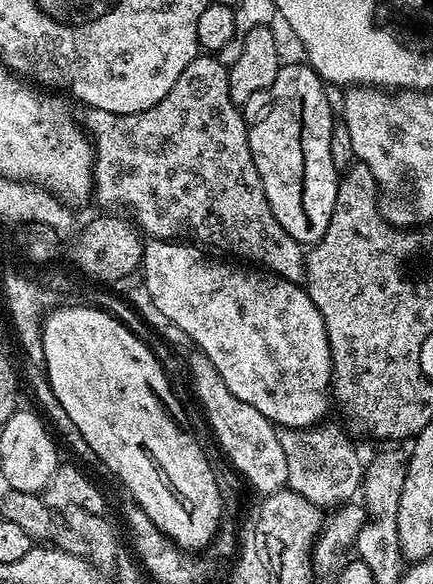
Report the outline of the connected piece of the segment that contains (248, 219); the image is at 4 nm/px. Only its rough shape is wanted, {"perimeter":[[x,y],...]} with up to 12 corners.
{"perimeter":[[229,67],[89,110],[93,188],[150,239],[190,230],[288,282]]}

